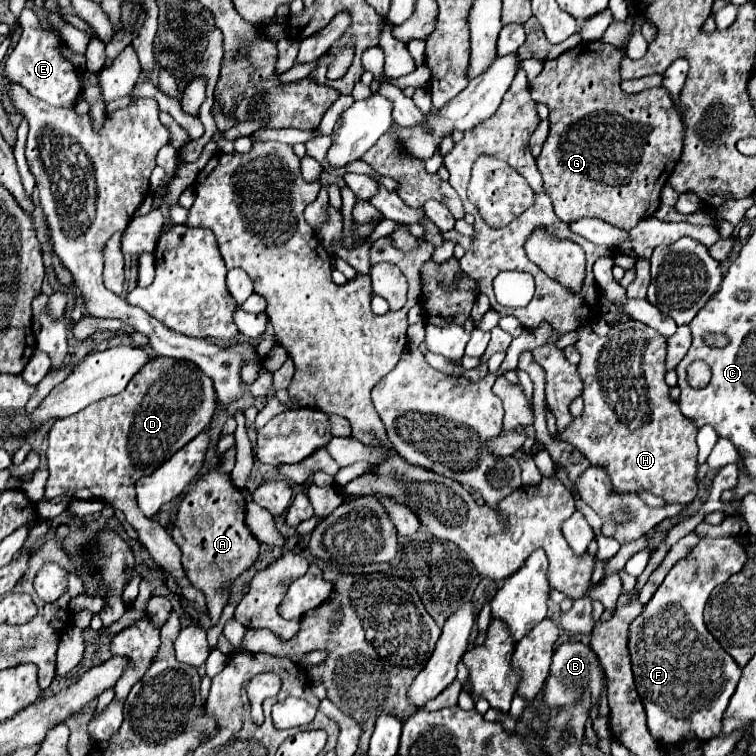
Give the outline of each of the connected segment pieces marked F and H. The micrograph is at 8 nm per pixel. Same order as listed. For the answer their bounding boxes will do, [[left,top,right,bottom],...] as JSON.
[[628,537,748,749],[554,321,698,505]]

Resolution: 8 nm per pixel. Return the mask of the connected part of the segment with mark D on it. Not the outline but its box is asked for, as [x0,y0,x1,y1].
[42,357,216,612]

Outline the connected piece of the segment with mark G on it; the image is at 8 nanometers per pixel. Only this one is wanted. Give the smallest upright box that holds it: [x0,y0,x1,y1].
[530,41,684,227]

